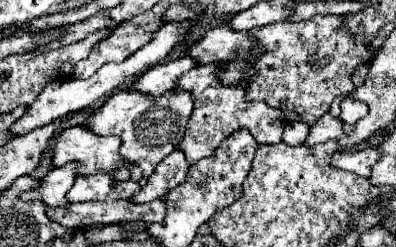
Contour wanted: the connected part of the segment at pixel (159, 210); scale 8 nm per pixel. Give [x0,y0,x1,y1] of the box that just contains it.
[48,199,166,227]

